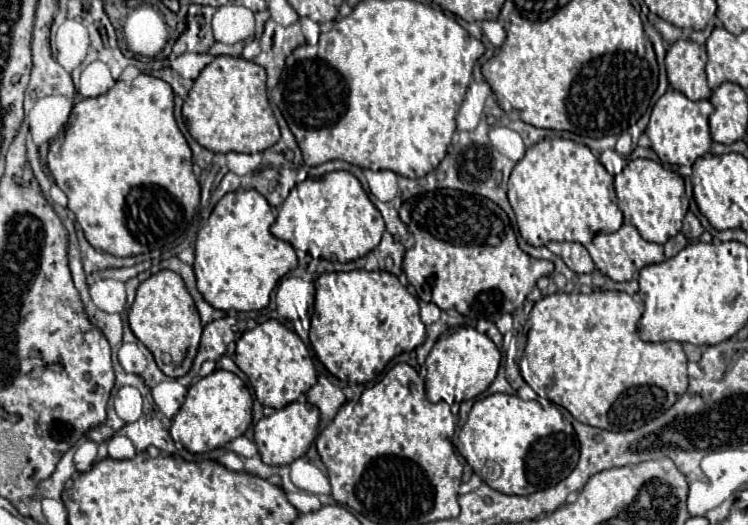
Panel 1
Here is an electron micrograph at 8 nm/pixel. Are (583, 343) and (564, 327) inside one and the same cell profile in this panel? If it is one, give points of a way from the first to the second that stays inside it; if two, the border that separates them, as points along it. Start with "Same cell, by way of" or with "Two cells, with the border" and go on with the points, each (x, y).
Same cell, by way of (570, 343)

